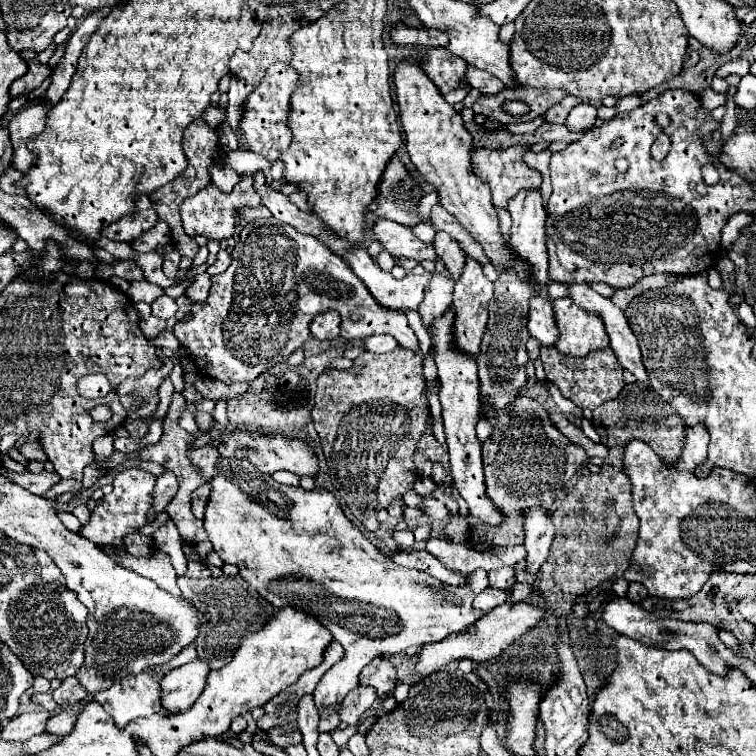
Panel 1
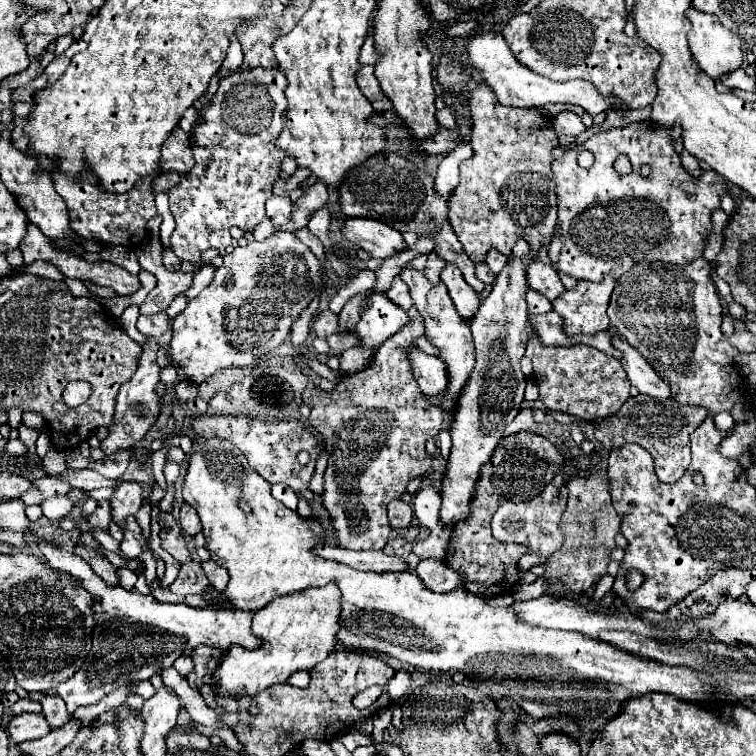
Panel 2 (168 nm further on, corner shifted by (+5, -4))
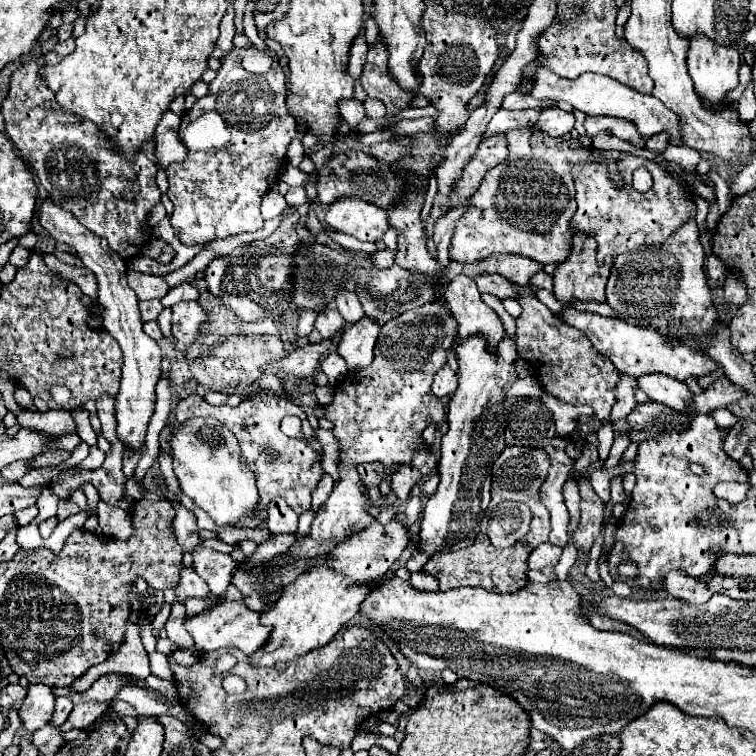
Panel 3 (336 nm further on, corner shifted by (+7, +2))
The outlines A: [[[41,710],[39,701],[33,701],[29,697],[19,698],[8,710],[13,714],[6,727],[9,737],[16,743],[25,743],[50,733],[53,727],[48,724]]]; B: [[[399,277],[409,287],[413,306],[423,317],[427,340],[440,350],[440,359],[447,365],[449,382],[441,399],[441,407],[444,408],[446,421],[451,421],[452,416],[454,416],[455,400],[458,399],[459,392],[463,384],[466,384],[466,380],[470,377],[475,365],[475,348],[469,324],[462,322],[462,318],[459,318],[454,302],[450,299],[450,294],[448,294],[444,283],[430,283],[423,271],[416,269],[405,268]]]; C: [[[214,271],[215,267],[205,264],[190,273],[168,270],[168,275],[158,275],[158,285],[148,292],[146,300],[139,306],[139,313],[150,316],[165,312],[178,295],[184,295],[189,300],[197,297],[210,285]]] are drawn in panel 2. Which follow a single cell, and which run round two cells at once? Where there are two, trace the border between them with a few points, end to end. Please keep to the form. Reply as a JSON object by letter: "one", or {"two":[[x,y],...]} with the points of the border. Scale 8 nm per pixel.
{"A":{"two":[[40,712],[24,711],[13,715]]},"B":"one","C":{"two":[[197,270],[189,287],[181,294]]}}

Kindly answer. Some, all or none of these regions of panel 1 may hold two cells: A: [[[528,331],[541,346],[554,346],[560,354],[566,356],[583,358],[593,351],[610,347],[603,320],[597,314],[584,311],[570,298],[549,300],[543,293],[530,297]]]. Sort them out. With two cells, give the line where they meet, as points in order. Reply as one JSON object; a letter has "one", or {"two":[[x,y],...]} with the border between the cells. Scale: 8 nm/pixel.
{"A":{"two":[[552,300],[551,307],[554,323],[559,333],[554,345]]}}

